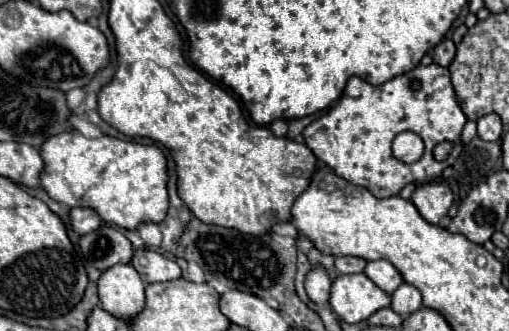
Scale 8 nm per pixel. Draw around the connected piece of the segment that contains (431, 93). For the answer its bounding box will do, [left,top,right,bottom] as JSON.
[303,63,467,197]

